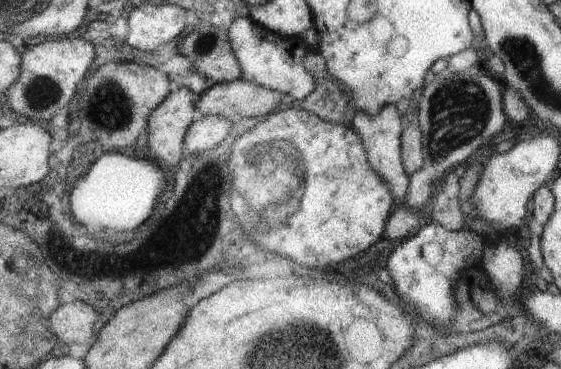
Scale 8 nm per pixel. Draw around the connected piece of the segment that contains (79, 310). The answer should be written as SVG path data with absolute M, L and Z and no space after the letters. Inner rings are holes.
M74 301L70 304L62 304L52 316L50 316L51 330L66 345L88 344L94 336L96 322L100 315L93 306L82 301Z

